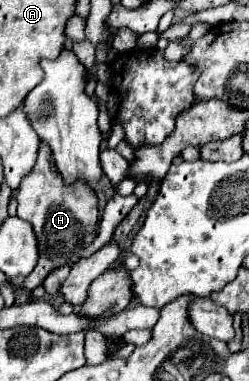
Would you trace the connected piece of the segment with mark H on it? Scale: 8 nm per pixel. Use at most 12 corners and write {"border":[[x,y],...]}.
{"border":[[42,143],[18,189],[18,217],[32,223],[48,273],[80,259],[94,241],[98,199],[66,187]]}

